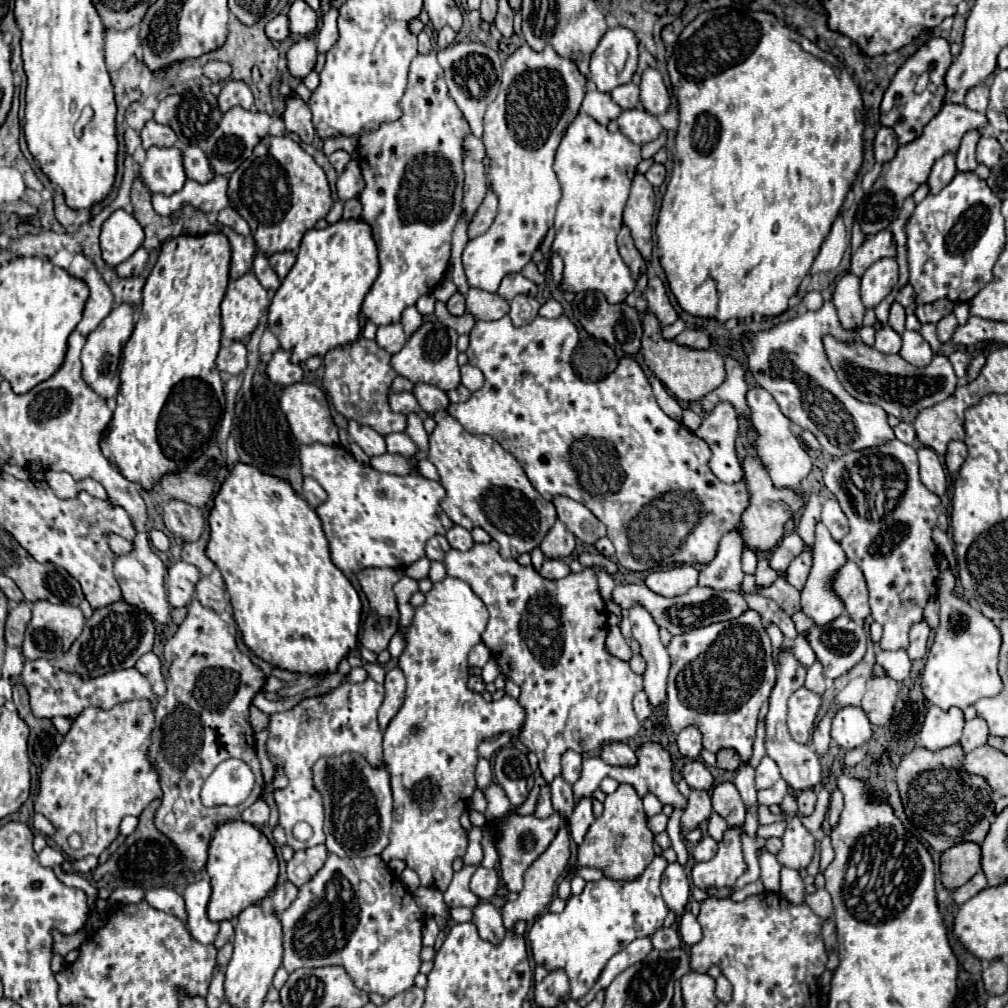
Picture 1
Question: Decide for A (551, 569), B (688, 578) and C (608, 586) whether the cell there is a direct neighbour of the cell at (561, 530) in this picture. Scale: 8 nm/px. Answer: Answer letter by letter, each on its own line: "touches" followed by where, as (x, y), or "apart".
A: touches (556, 557)
B: apart
C: apart

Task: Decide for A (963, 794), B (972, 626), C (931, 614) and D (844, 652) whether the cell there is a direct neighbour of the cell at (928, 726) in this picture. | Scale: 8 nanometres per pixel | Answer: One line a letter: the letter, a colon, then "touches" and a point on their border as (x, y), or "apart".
A: touches (938, 748)
B: touches (944, 708)
C: apart
D: apart

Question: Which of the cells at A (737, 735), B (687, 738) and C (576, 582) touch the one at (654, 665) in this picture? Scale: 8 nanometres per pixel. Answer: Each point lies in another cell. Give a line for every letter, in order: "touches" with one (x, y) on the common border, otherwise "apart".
A: touches (668, 674)
B: apart
C: touches (642, 682)

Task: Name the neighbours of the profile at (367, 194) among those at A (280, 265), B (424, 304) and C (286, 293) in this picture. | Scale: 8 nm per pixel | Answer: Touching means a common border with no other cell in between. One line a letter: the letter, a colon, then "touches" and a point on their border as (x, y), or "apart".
A: apart
B: touches (422, 296)
C: touches (378, 261)

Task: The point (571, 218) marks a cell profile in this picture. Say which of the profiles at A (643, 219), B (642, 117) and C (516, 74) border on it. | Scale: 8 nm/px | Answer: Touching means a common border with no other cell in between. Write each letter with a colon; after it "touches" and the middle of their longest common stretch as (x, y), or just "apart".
A: touches (627, 197)
B: touches (628, 138)
C: touches (553, 169)

